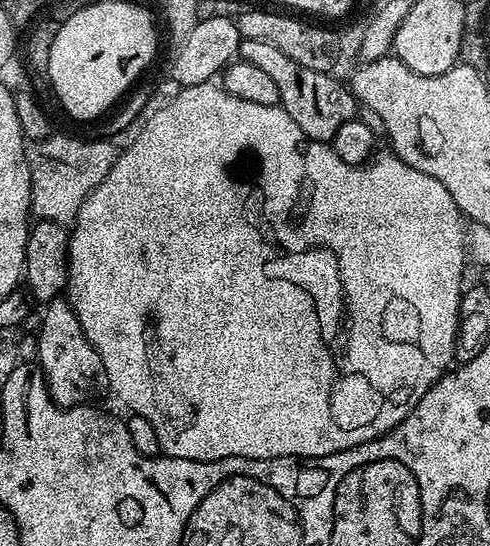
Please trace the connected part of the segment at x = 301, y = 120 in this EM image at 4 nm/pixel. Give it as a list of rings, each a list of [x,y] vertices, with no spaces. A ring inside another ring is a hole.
[[[240,39],[238,59],[253,62],[253,66],[261,66],[261,70],[265,70],[265,74],[269,74],[269,78],[277,82],[279,104],[311,140],[329,142],[337,134],[337,130],[345,126],[345,122],[356,119],[355,96],[350,87],[344,81],[342,84],[335,74],[309,70],[309,66],[293,62],[293,58],[281,54],[281,50],[276,50],[266,42]]]

